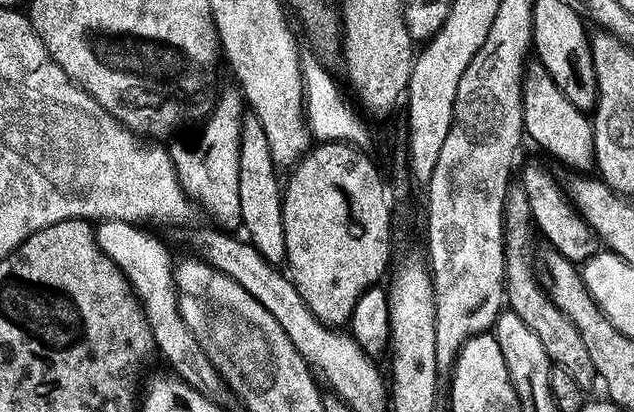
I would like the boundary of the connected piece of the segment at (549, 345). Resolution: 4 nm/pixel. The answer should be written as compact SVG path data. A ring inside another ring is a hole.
M521 185L510 186L509 191L505 194L505 297L508 310L515 312L519 321L523 321L523 325L527 325L527 329L531 329L531 333L535 333L535 337L539 337L543 349L547 349L547 357L553 367L563 368L568 375L575 377L575 381L581 388L588 388L588 383L594 382L595 379L595 372L591 365L591 353L587 353L587 345L583 345L583 337L579 331L571 325L571 321L567 321L567 317L563 317L563 313L549 300L548 290L529 265L529 245L533 235L535 236L533 214L531 205L527 201L525 188Z

